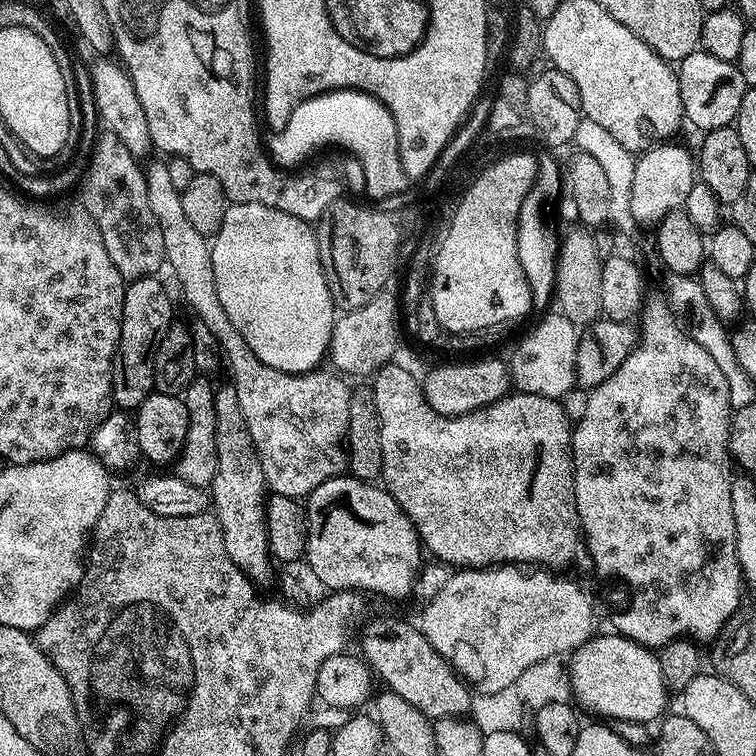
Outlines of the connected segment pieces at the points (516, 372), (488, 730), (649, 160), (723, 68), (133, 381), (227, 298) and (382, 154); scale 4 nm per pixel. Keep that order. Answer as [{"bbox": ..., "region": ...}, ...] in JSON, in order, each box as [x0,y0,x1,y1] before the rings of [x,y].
[{"bbox":[510,316,581,400],"region":[[[548,316],[520,345],[510,359],[510,376],[515,387],[522,392],[538,394],[551,400],[564,398],[571,388],[577,387],[576,355],[580,346],[581,333],[577,325],[565,316]]]},{"bbox":[470,655,572,735],"region":[[[555,655],[554,658],[543,659],[542,662],[536,662],[534,666],[530,666],[510,686],[506,686],[503,690],[492,692],[475,693],[472,697],[472,711],[470,713],[471,721],[476,725],[484,735],[496,733],[517,732],[523,729],[523,724],[528,719],[536,714],[538,710],[546,706],[547,703],[557,703],[569,701],[572,696],[572,685],[568,677],[568,668],[565,657]]]},{"bbox":[630,142,698,226],"region":[[[661,142],[647,152],[639,153],[634,170],[634,187],[630,194],[630,208],[642,226],[655,226],[662,217],[683,209],[690,186],[697,183],[698,164],[680,144]]]},{"bbox":[677,48,748,132],"region":[[[700,48],[679,61],[677,76],[685,119],[690,124],[692,122],[701,129],[700,131],[707,132],[729,126],[735,121],[742,98],[748,89],[735,63],[714,58],[713,55]]]},{"bbox":[112,274,174,410],"region":[[[149,274],[146,278],[131,281],[125,287],[124,301],[122,302],[122,330],[116,347],[116,361],[112,363],[112,403],[120,410],[135,410],[140,407],[146,397],[156,387],[154,382],[154,362],[158,354],[158,346],[162,338],[166,338],[166,330],[174,323],[172,316],[172,300],[164,289],[164,284],[155,275]]]},{"bbox":[210,203,338,374],"region":[[[229,203],[226,218],[222,218],[222,226],[216,231],[215,236],[211,237],[210,243],[212,245],[214,282],[218,286],[218,302],[222,302],[222,310],[226,310],[230,322],[234,322],[234,326],[238,330],[238,334],[242,334],[242,338],[246,338],[250,350],[254,350],[254,354],[258,354],[258,358],[262,358],[262,362],[266,362],[266,366],[274,366],[283,372],[305,374],[319,369],[323,365],[320,363],[323,360],[325,362],[329,355],[332,328],[338,319],[338,308],[333,301],[332,291],[328,288],[328,280],[324,277],[324,263],[320,260],[315,227],[307,220],[294,218],[294,214],[286,214],[282,210],[274,210],[270,206]]]},{"bbox":[266,90,410,202],"region":[[[337,90],[311,96],[292,111],[284,128],[273,131],[271,135],[267,137],[266,148],[281,169],[292,170],[303,165],[300,163],[319,144],[341,144],[361,160],[365,168],[365,190],[369,197],[373,196],[373,201],[379,202],[399,192],[409,191],[410,181],[402,166],[394,118],[381,100],[366,92]]]}]

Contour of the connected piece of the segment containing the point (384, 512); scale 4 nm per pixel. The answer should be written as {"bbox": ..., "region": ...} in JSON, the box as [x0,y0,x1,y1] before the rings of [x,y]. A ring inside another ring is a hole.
{"bbox":[306,474,420,600],"region":[[[341,474],[306,497],[306,515],[306,561],[325,589],[378,592],[394,600],[411,594],[420,568],[420,536],[387,488]]]}

